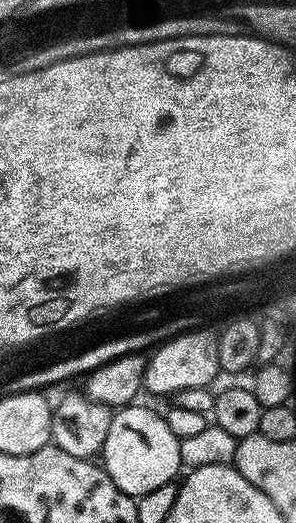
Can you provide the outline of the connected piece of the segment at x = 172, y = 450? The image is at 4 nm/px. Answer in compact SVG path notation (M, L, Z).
M130 405L113 411L111 429L103 452L105 472L123 489L123 493L140 497L167 485L178 478L177 470L182 470L180 459L181 440L167 429L164 414L152 411L149 407Z

